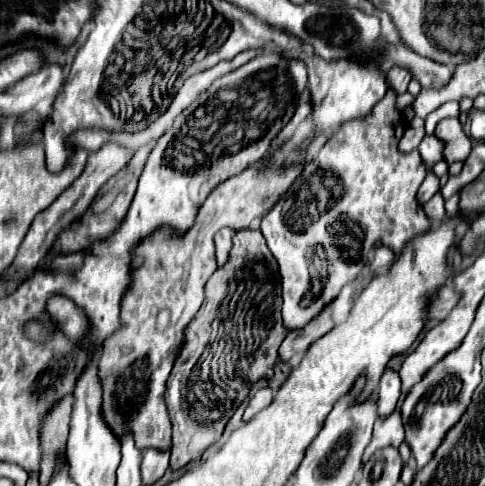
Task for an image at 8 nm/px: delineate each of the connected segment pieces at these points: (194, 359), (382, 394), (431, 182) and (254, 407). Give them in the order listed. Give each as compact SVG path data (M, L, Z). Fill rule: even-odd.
M241 229L233 237L233 249L229 261L219 267L205 285L205 301L197 311L197 317L187 325L185 339L175 359L173 371L167 381L167 409L173 425L173 447L171 447L171 469L179 469L189 461L201 457L201 453L213 445L225 423L231 419L235 407L247 397L251 385L261 377L273 375L273 363L277 361L277 349L285 339L285 327L281 323L281 279L269 263L269 249L265 237L253 229ZM241 275L241 307L229 297L229 285Z
M387 367L385 373L381 375L379 381L379 389L377 389L377 397L379 397L379 415L389 415L397 409L399 397L401 397L401 377L399 371Z
M429 169L427 171L427 177L425 177L425 181L421 183L421 187L419 187L419 193L417 193L417 197L419 197L419 201L421 203L427 203L437 191L439 191L439 187L441 187L441 183L439 183L439 177Z
M263 387L263 389L259 389L257 393L255 393L255 397L249 401L249 405L247 405L247 409L245 409L245 415L243 415L243 419L245 421L249 421L251 417L255 417L259 411L263 411L269 403L271 403L271 389L269 387Z

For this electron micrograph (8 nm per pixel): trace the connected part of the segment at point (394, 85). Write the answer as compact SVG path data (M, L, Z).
M391 67L385 73L385 79L387 79L389 89L393 89L397 95L401 95L401 93L407 91L407 85L411 81L411 73L407 69L403 69L403 67Z

